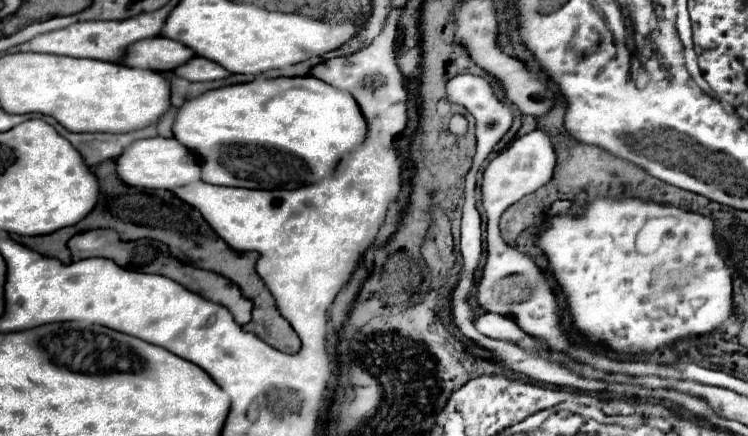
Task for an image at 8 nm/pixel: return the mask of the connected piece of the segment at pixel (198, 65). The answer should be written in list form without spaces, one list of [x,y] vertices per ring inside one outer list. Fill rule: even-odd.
[[[194,57],[192,61],[188,61],[188,65],[182,65],[180,69],[176,69],[176,75],[188,81],[216,81],[216,79],[226,79],[232,73],[228,73],[222,65],[216,65],[210,59]]]

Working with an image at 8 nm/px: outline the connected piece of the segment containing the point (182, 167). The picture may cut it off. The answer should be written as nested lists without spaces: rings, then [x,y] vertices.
[[[154,137],[154,139],[140,139],[134,145],[130,145],[120,157],[118,157],[118,175],[128,185],[146,187],[146,189],[174,189],[182,185],[190,185],[196,181],[202,181],[200,163],[198,159],[184,147],[180,141]]]

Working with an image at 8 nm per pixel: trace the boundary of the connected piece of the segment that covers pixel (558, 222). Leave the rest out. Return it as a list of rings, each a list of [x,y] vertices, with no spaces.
[[[596,199],[586,205],[586,213],[582,217],[554,217],[552,225],[536,237],[536,245],[546,253],[554,277],[562,291],[566,293],[568,309],[574,319],[576,329],[588,337],[592,343],[606,343],[612,351],[618,353],[652,353],[664,345],[674,343],[676,339],[684,339],[690,335],[710,333],[714,327],[722,325],[732,313],[732,279],[724,259],[718,253],[714,241],[714,223],[708,217],[691,211],[682,211],[676,207],[662,207],[656,203],[646,203],[640,199]]]

